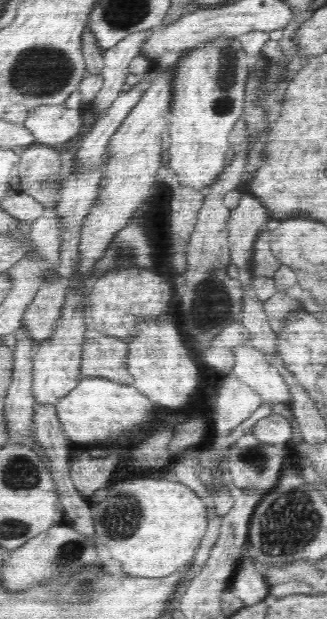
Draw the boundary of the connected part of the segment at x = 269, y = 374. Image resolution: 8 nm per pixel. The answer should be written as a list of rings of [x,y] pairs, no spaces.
[[[243,343],[232,348],[235,364],[230,374],[250,386],[263,401],[291,403],[291,392],[280,372],[267,360],[264,354]]]

